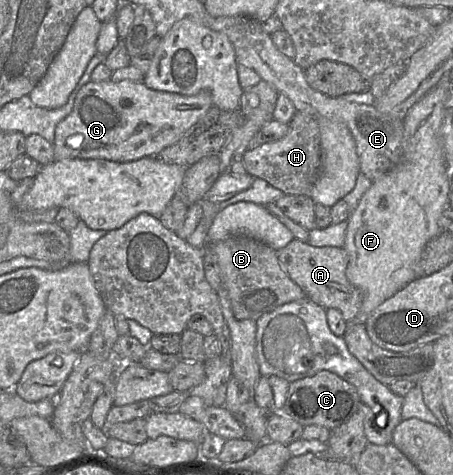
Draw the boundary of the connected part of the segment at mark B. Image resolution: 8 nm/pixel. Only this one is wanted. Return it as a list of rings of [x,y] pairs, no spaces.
[[[237,235],[210,243],[208,249],[217,257],[221,287],[226,290],[233,314],[238,320],[257,321],[264,314],[283,304],[307,297],[304,290],[285,272],[276,251],[262,241]]]

